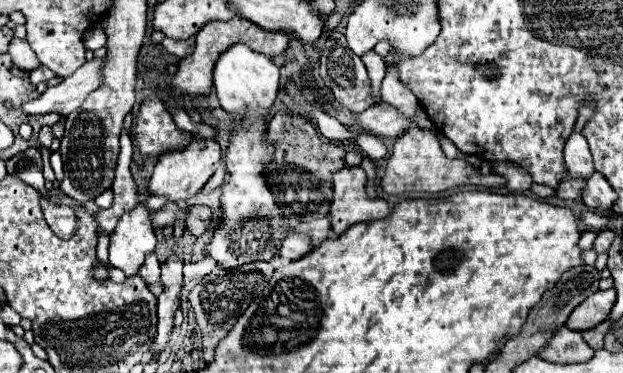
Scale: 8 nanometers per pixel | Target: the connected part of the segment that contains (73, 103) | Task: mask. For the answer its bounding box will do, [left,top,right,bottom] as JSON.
[23,58,103,116]

